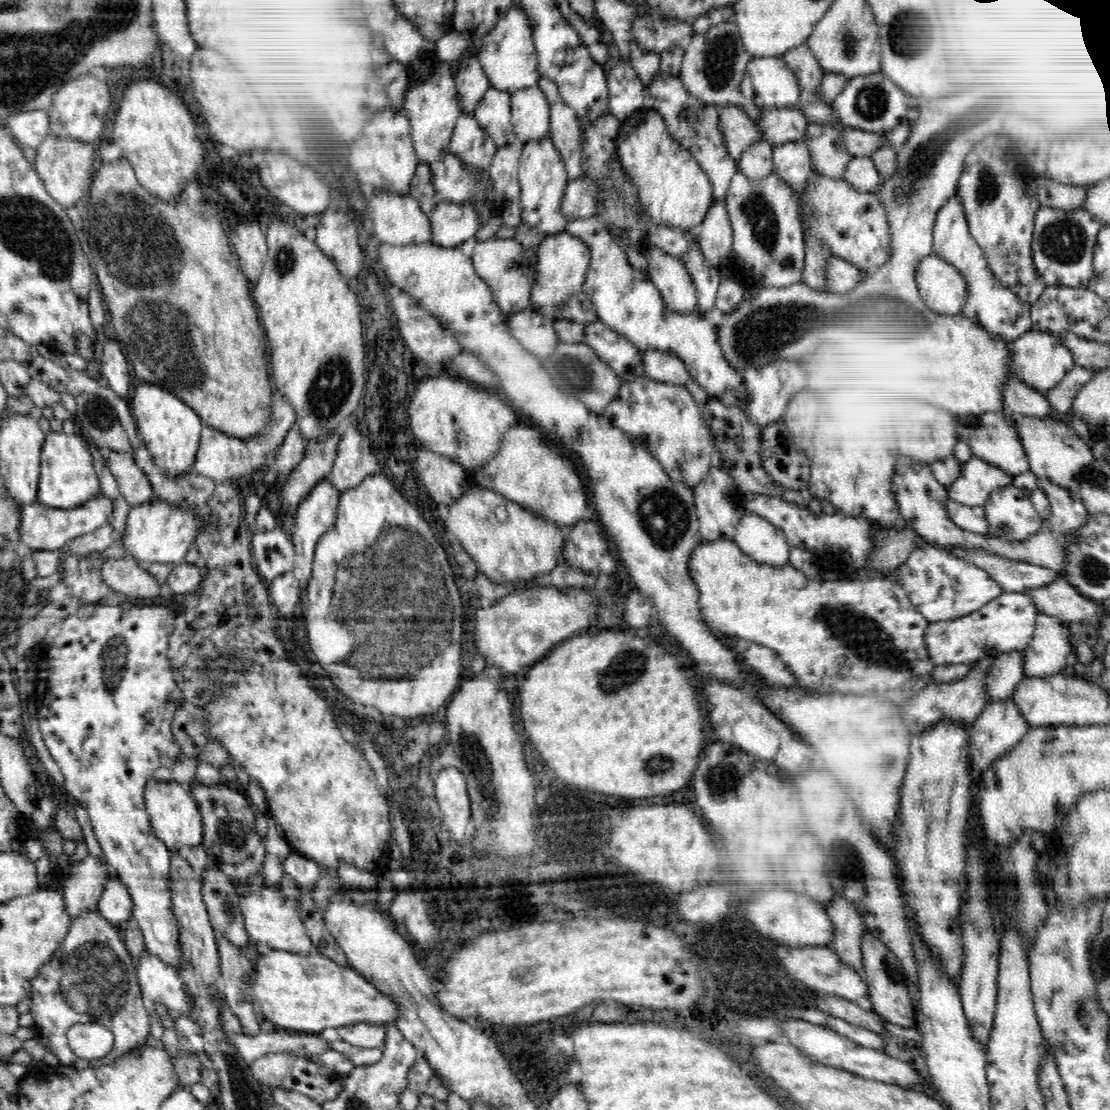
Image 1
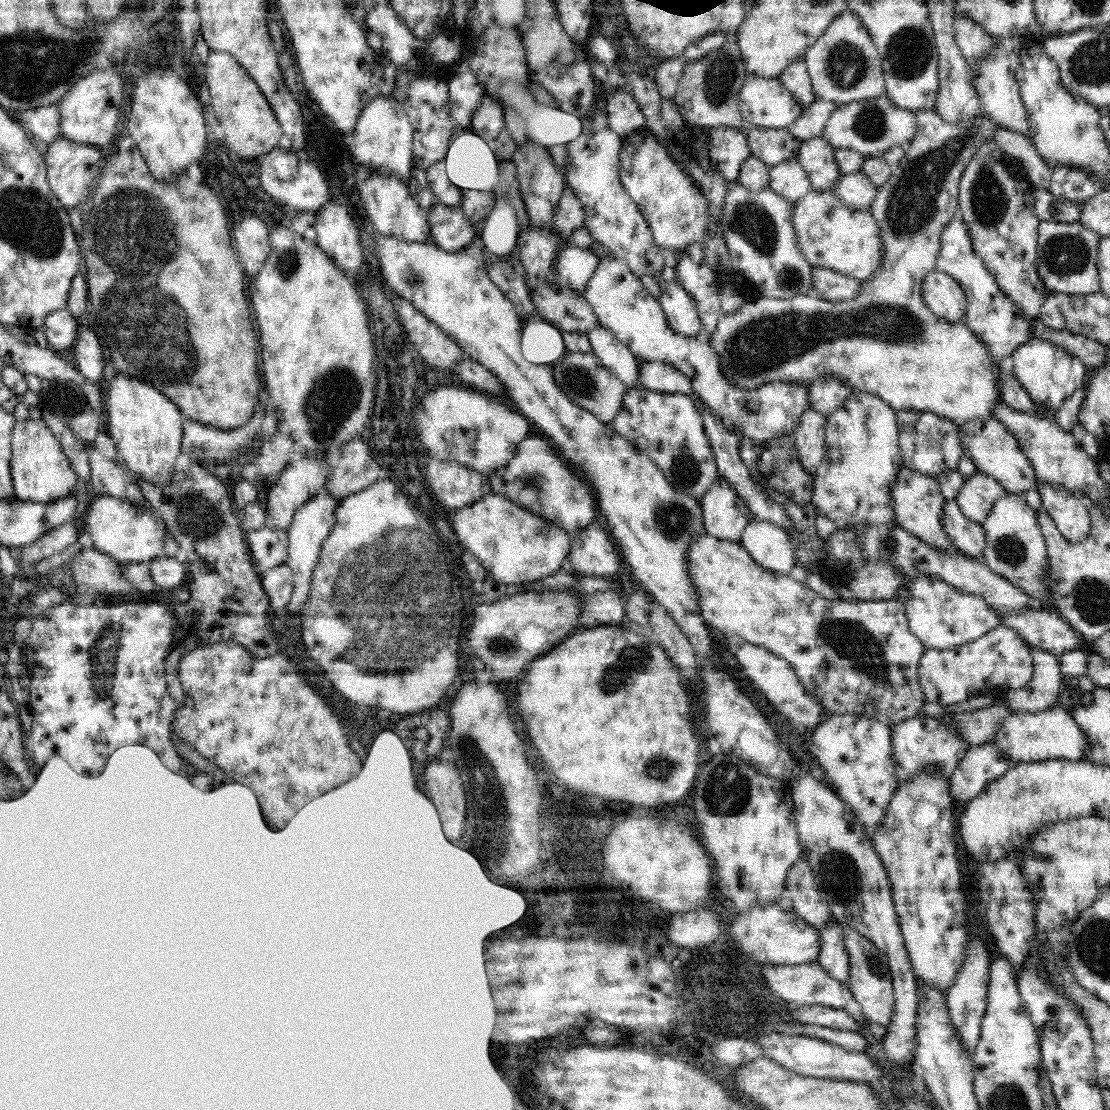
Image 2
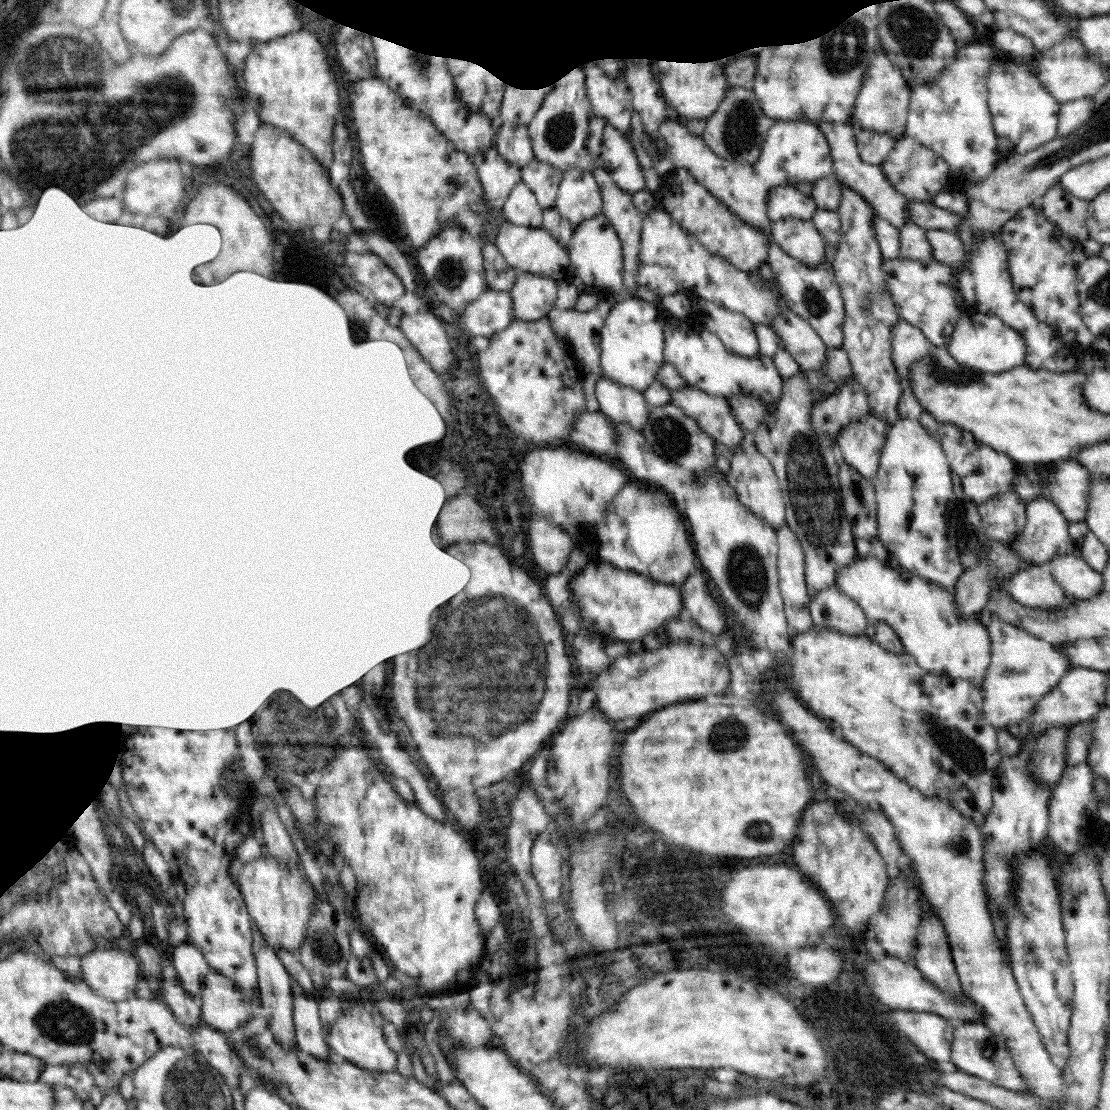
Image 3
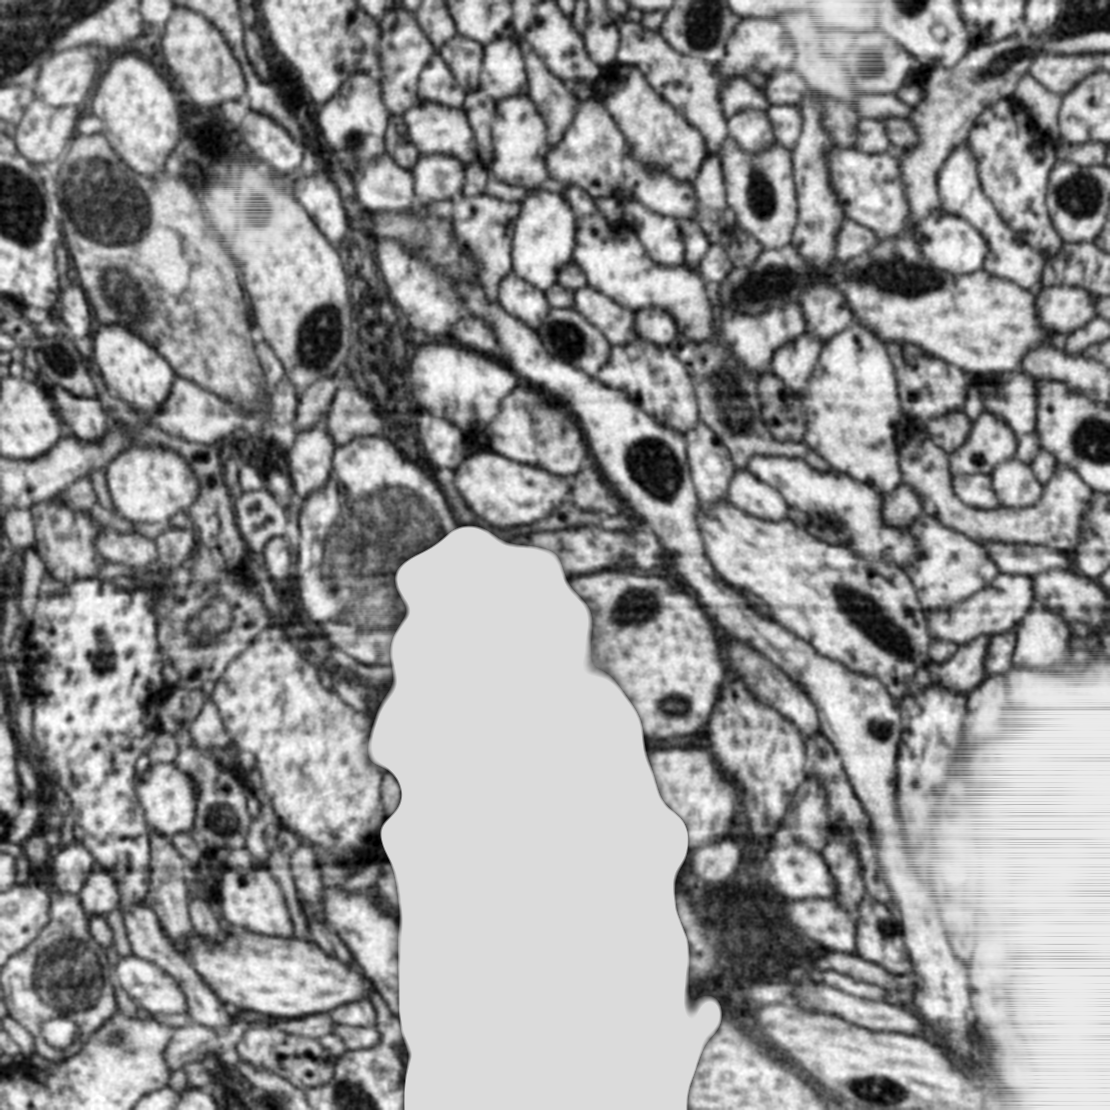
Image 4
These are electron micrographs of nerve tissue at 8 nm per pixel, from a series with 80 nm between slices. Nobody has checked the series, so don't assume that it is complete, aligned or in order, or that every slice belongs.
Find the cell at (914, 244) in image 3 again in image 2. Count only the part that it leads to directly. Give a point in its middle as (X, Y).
(856, 191)

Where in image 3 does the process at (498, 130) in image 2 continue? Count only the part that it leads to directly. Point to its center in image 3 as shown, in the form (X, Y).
(544, 180)

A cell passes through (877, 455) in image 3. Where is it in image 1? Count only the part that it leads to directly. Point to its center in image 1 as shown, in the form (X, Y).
(800, 419)

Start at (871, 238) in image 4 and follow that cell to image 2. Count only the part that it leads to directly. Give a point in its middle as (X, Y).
(833, 287)

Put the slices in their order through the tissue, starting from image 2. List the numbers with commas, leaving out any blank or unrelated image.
2, 1, 4, 3

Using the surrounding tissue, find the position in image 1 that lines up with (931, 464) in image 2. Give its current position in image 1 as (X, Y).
(922, 457)

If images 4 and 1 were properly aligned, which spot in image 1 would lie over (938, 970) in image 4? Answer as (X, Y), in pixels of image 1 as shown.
(953, 1026)

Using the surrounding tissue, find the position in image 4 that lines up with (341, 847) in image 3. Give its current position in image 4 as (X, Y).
(246, 729)

